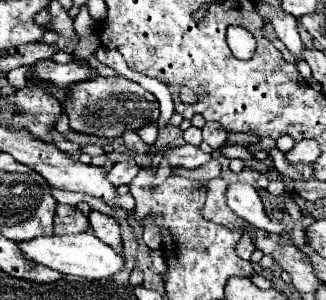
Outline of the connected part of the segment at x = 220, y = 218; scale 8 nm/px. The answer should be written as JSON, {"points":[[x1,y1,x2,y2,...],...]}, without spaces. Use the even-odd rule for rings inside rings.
{"points":[[215,177,213,181,207,183,209,187,209,193,207,193,207,203,203,207,203,215,209,219,209,221,215,221,215,223,227,223,227,225,233,225,233,223,241,223,243,231,249,227,249,223,245,225,245,221,239,221,237,215,233,215,233,211,229,211,227,203,225,203,225,193,227,193,227,181,223,177]]}

